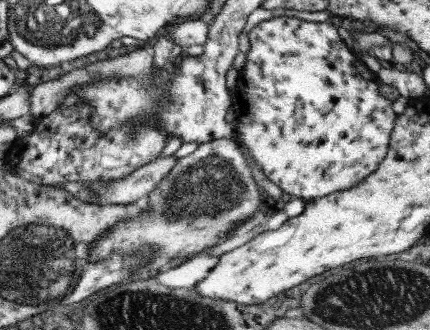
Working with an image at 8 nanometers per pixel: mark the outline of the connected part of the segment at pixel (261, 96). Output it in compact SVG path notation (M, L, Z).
M288 16L273 17L251 27L247 32L247 37L249 50L244 55L245 64L241 72L237 72L235 85L229 90L229 93L230 108L233 113L232 121L235 128L233 140L239 145L243 145L245 152L253 160L253 164L282 192L300 198L304 202L329 195L331 192L346 190L346 188L355 186L360 180L367 179L367 176L370 176L371 172L377 168L377 164L383 160L383 156L387 152L396 115L393 111L392 100L383 95L383 86L376 73L367 69L360 57L353 55L351 49L339 38L336 22L309 22Z

